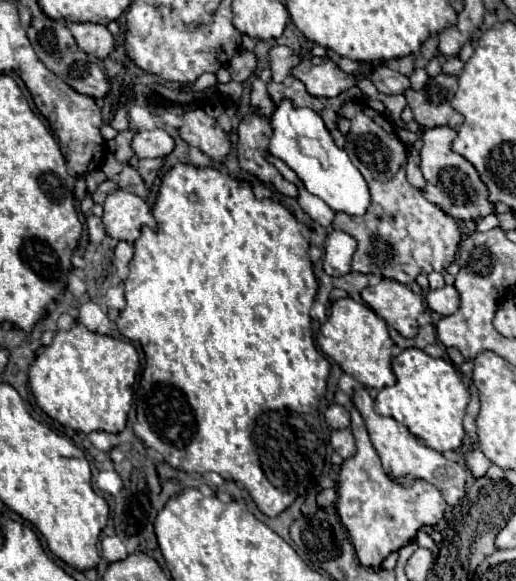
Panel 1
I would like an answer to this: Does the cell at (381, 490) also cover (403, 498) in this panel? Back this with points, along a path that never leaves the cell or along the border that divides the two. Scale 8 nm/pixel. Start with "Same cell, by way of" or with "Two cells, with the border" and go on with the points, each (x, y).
Same cell, by way of (392, 496)

